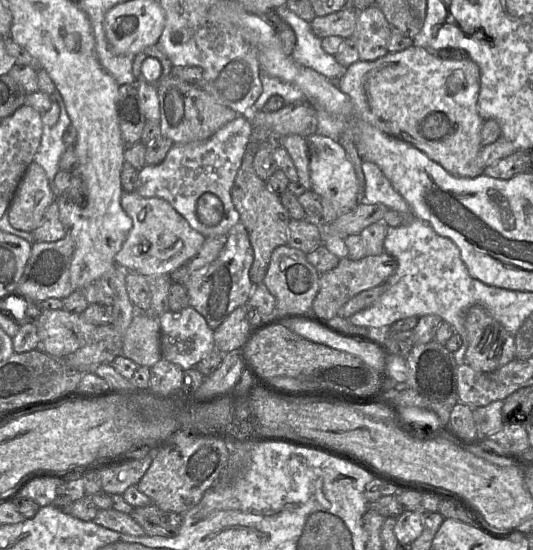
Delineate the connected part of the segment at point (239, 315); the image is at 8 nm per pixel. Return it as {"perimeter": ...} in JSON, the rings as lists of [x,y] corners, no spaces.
{"perimeter":[[[246,306],[237,307],[224,322],[214,330],[213,339],[215,349],[222,354],[236,352],[251,327],[247,320]]]}

